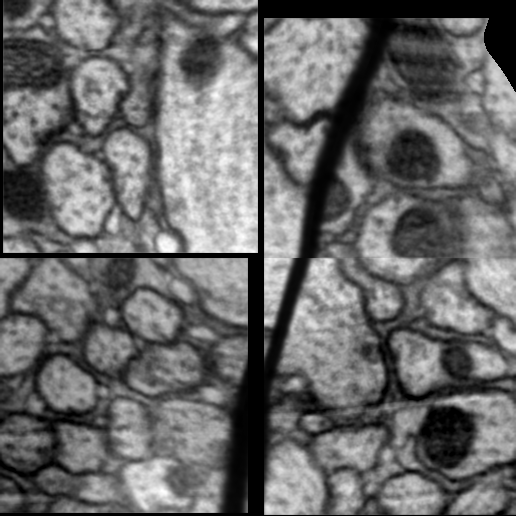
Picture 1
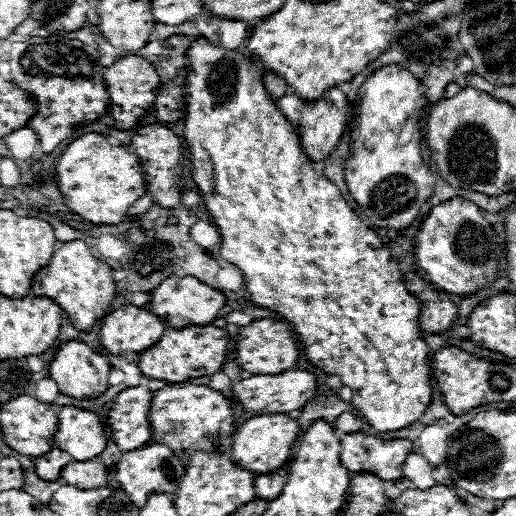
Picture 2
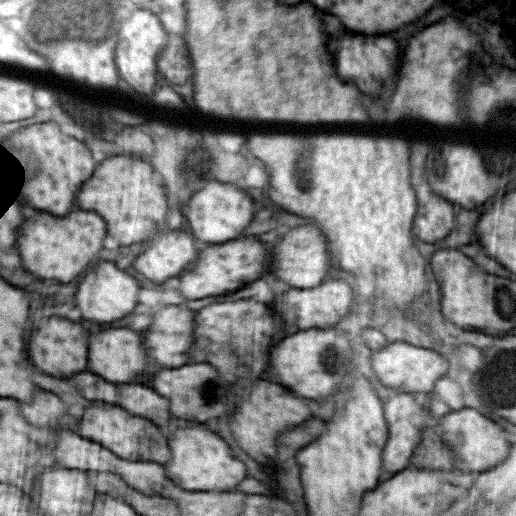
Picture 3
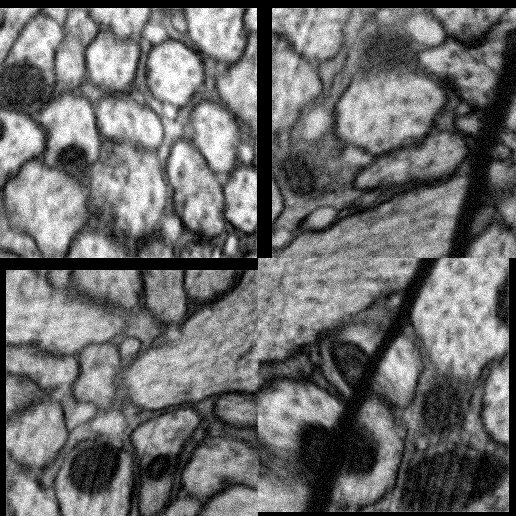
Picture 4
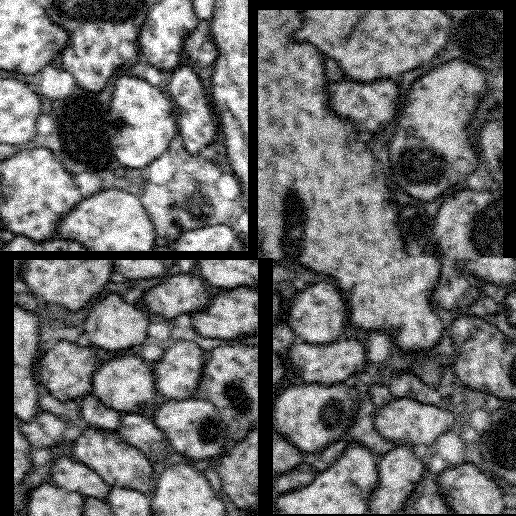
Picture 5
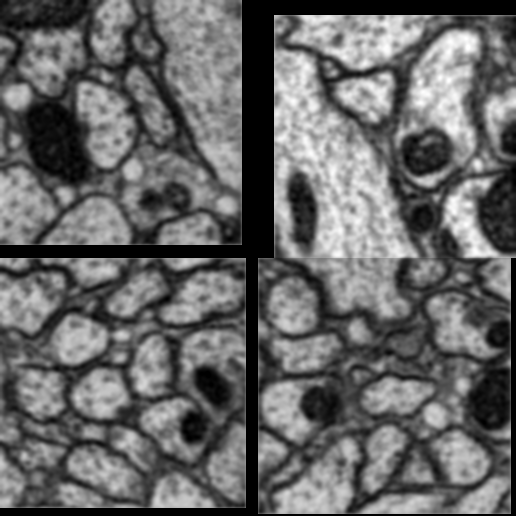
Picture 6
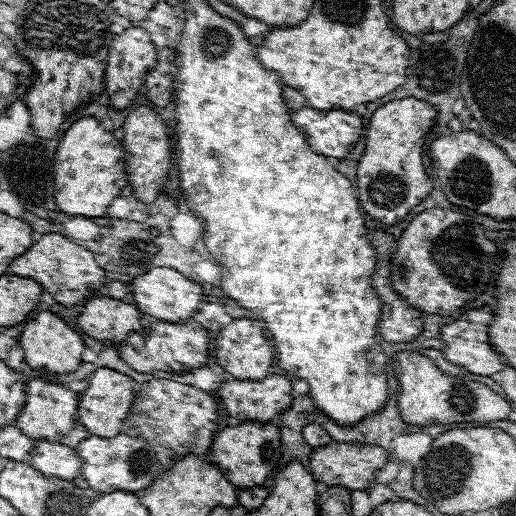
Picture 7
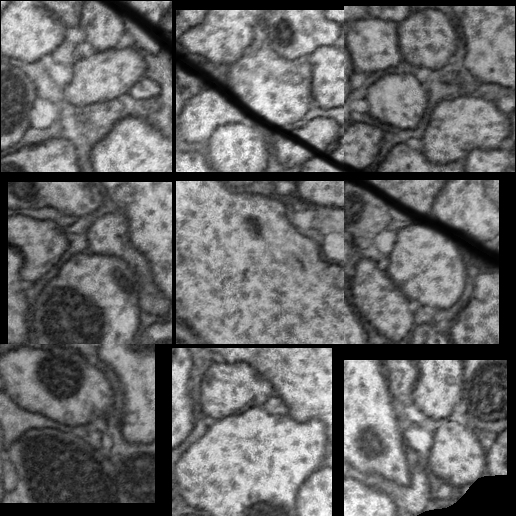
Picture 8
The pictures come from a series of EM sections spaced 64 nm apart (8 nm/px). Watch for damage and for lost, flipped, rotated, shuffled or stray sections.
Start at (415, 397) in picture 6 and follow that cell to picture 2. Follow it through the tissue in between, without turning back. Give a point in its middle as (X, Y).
(362, 453)

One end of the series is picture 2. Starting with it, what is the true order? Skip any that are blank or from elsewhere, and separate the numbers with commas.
2, 4, 1, 7, 8, 3, 5, 6

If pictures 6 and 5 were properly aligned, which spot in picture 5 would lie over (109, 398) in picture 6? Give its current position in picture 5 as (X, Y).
(135, 389)

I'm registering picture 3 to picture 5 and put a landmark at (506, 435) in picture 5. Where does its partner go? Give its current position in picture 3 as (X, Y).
(503, 374)

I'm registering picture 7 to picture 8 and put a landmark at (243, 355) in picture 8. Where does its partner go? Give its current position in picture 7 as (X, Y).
(313, 156)

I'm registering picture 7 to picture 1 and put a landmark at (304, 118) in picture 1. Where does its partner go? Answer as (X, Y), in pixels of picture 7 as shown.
(322, 108)

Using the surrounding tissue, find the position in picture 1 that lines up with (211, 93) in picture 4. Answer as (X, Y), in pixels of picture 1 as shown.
(73, 347)

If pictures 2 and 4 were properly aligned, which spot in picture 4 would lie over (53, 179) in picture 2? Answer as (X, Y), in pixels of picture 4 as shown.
(386, 59)

